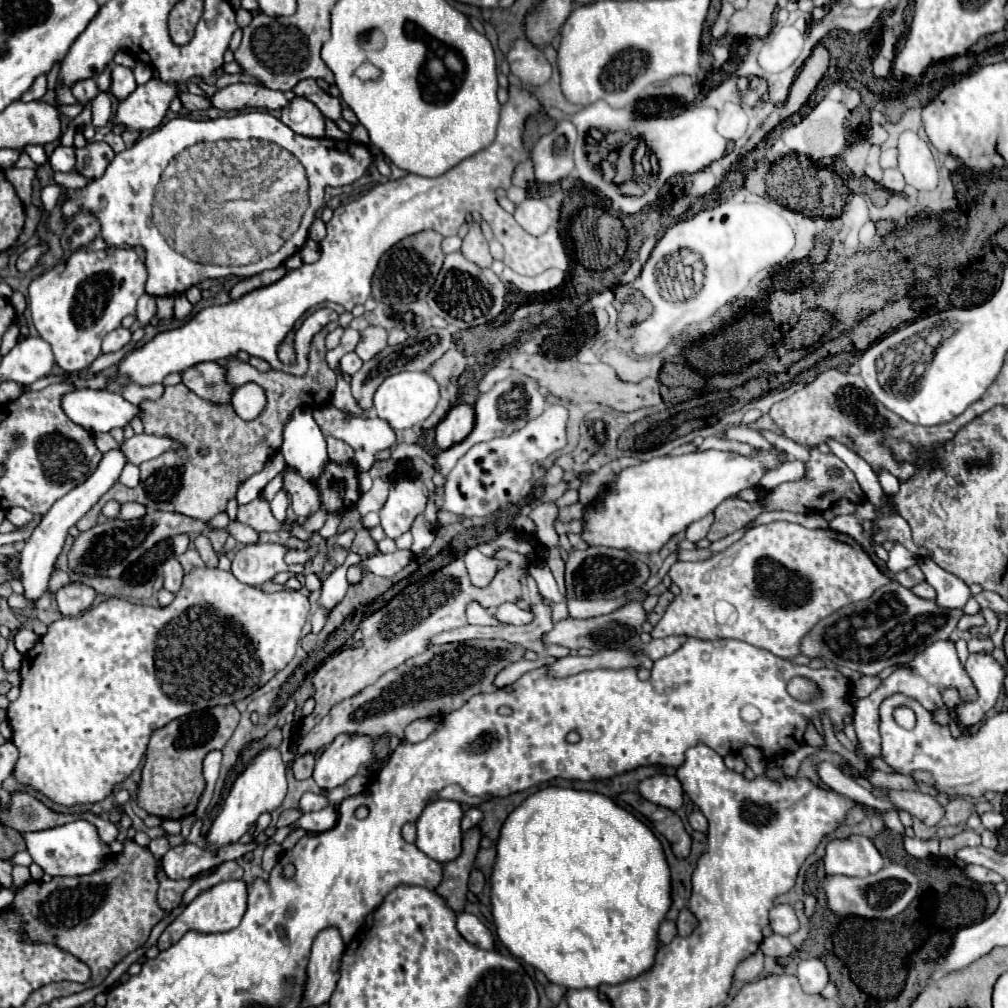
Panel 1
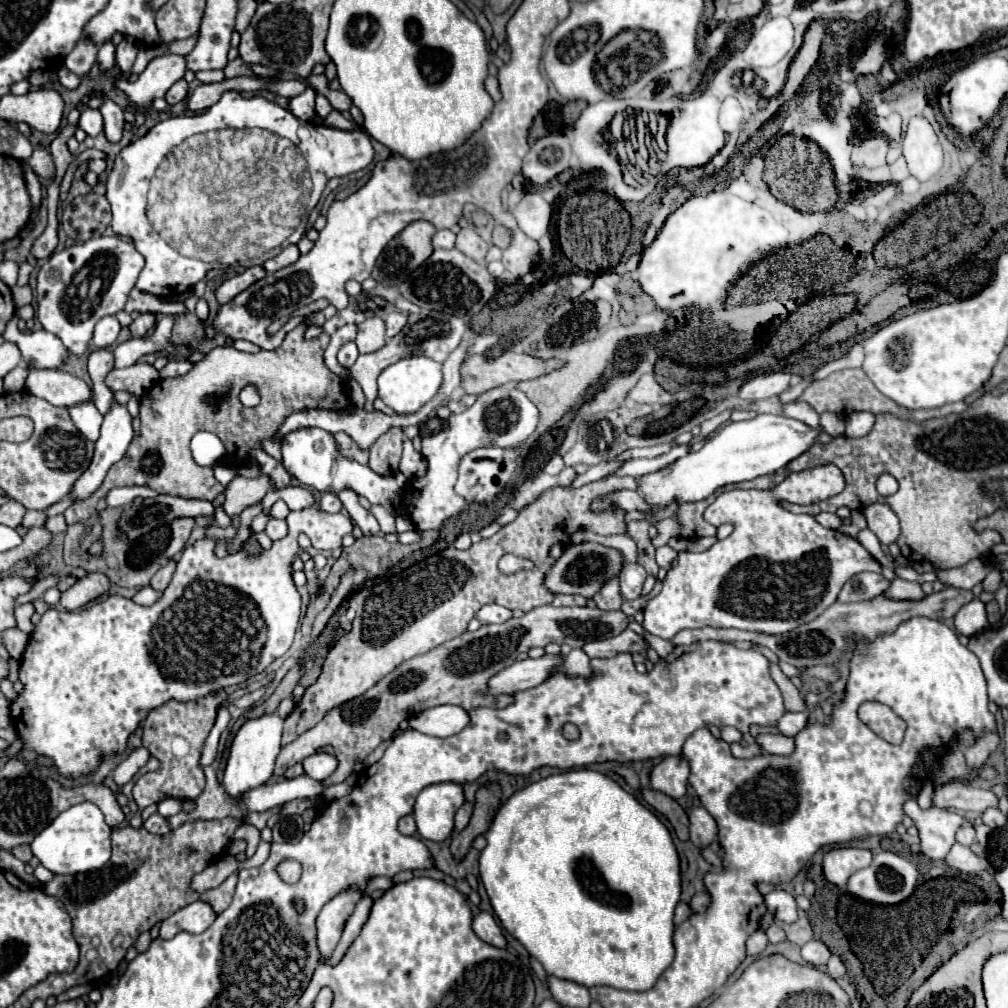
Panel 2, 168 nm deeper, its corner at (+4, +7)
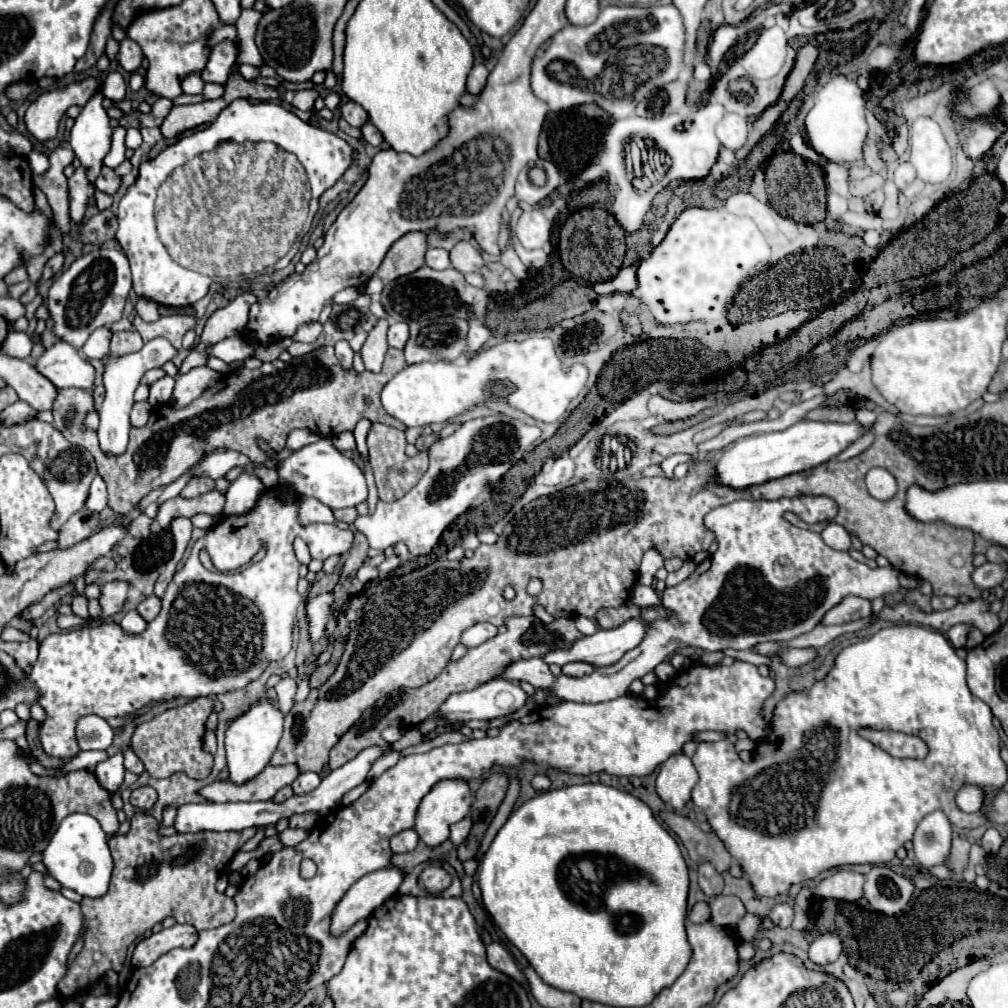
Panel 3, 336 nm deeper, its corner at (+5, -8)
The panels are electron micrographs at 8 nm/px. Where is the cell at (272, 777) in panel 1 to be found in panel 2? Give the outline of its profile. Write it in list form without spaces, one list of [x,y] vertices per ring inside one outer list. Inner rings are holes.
[[[264,714],[260,718],[244,722],[240,726],[240,730],[236,732],[232,746],[230,746],[228,764],[224,770],[224,790],[232,800],[240,800],[250,788],[258,788],[272,778],[274,762],[280,752],[282,724],[284,724],[284,720],[278,714],[272,714],[272,716]]]

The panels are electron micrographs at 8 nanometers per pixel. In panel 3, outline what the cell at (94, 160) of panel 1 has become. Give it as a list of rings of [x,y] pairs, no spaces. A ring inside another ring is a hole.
[[[103,167],[101,175],[97,179],[97,189],[103,193],[109,193],[109,195],[115,195],[119,187],[121,187],[121,177],[115,173],[115,169]]]

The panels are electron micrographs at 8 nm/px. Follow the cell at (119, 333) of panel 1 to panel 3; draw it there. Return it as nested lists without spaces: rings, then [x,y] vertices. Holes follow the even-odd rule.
[[[99,327],[89,335],[81,351],[87,359],[105,359],[109,355],[109,343],[111,343],[109,327]]]

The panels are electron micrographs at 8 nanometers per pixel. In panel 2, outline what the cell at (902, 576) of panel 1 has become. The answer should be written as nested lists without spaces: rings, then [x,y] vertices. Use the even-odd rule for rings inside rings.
[[[860,572],[858,576],[850,578],[838,600],[840,602],[858,602],[858,600],[868,600],[878,594],[882,594],[886,588],[890,588],[892,580],[886,580],[880,572]]]

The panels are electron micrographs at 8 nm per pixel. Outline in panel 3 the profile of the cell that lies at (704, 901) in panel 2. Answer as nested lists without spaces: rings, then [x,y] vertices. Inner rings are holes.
[[[717,895],[711,899],[711,923],[719,927],[735,925],[745,915],[745,905],[735,895]]]

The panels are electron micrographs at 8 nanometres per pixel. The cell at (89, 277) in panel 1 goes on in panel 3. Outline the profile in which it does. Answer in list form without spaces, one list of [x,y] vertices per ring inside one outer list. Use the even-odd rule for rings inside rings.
[[[101,247],[99,251],[85,253],[81,259],[71,263],[69,269],[57,275],[49,289],[47,307],[55,323],[53,329],[55,335],[73,345],[75,349],[81,349],[87,337],[97,327],[111,325],[121,319],[129,291],[131,291],[131,269],[123,251]]]

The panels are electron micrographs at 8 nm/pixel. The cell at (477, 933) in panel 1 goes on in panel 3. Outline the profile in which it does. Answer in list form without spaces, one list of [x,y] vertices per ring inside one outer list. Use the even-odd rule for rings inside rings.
[[[491,943],[491,945],[487,945],[487,959],[489,959],[489,963],[491,963],[497,971],[509,975],[509,977],[515,979],[517,983],[525,983],[525,989],[529,991],[529,983],[527,983],[525,975],[519,971],[519,967],[515,965],[511,953],[509,953],[501,943]]]

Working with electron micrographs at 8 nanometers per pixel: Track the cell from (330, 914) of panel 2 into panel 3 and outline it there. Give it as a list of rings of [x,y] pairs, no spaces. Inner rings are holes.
[[[387,867],[363,875],[335,907],[331,931],[335,935],[341,935],[355,921],[367,919],[377,907],[381,907],[389,897],[393,897],[399,891],[403,879],[405,873],[399,867]]]

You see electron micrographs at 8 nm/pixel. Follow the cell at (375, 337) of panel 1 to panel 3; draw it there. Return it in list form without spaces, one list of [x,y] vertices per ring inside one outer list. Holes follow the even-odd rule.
[[[377,319],[373,331],[369,331],[369,337],[361,349],[365,369],[369,369],[373,373],[381,371],[381,365],[383,365],[383,359],[385,359],[385,353],[389,347],[387,345],[387,329],[389,329],[389,321]]]

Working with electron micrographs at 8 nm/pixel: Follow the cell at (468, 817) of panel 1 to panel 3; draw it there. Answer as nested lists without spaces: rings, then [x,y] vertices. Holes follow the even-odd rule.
[[[465,817],[465,819],[461,819],[459,823],[453,823],[453,825],[451,825],[449,841],[451,841],[453,845],[461,845],[461,843],[467,839],[469,831],[471,831],[471,817]]]

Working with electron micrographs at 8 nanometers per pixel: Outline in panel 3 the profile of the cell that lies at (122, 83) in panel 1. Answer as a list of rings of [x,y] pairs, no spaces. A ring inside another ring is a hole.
[[[125,37],[121,41],[121,49],[119,49],[117,59],[121,61],[125,71],[135,71],[141,65],[141,61],[143,61],[143,51],[141,51],[141,47],[133,39]]]

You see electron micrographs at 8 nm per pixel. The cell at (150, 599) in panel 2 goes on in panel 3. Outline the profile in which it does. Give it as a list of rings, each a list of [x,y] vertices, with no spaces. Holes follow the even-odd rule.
[[[129,611],[129,613],[125,613],[125,617],[121,619],[119,625],[121,625],[121,629],[123,629],[125,633],[131,633],[131,635],[137,635],[137,633],[145,631],[145,627],[147,627],[147,623],[139,617],[137,611]]]

